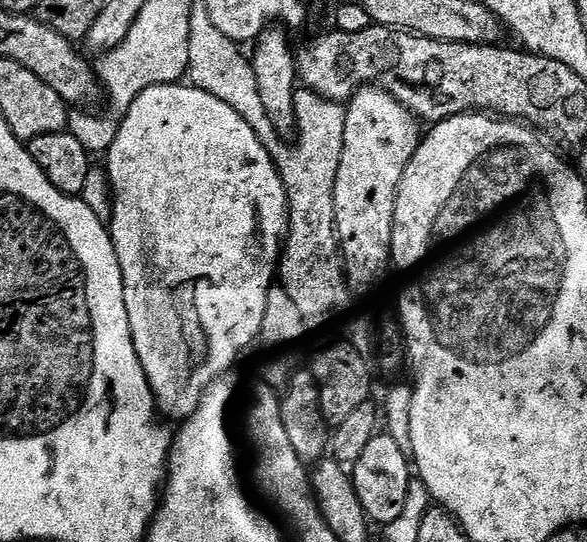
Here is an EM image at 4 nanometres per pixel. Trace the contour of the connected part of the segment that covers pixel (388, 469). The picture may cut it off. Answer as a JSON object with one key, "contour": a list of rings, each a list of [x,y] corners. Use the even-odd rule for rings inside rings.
{"contour":[[[390,432],[375,434],[365,447],[365,452],[361,452],[361,460],[353,463],[353,477],[357,496],[361,496],[361,504],[372,523],[386,524],[401,516],[405,509],[406,493],[413,479],[413,462],[400,439]]]}

